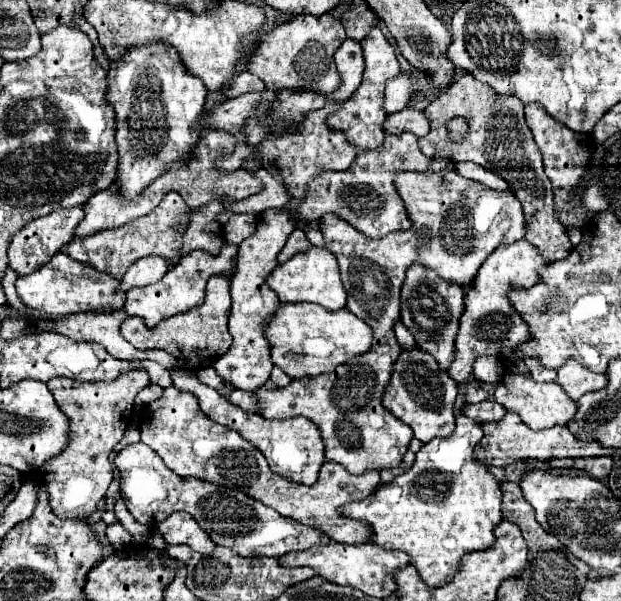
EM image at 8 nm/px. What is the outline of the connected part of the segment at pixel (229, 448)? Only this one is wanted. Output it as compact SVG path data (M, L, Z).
M166 387L162 397L146 407L146 413L140 421L140 433L142 443L150 445L176 475L198 477L216 485L234 487L262 501L266 507L272 507L284 517L324 531L330 539L338 543L372 543L370 525L340 515L340 509L350 501L360 501L372 495L380 487L378 471L350 475L342 465L326 461L314 485L302 485L278 477L270 471L264 455L256 447L252 447L236 431L210 421L200 411L192 393L182 393L174 387Z

